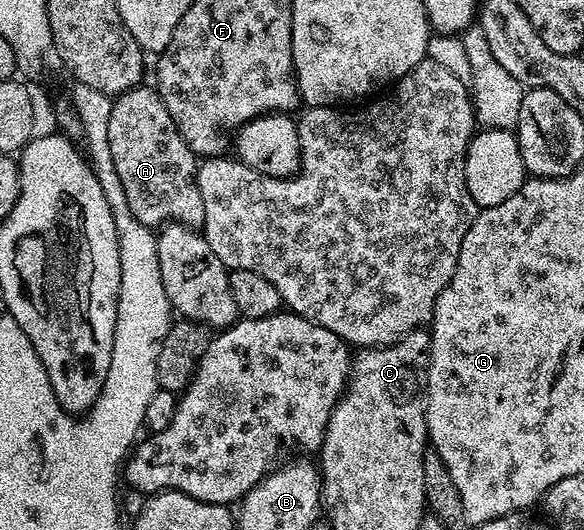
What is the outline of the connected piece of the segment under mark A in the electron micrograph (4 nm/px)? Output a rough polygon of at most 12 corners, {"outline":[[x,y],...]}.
{"outline":[[152,86],[107,141],[139,222],[203,228],[198,156]]}

